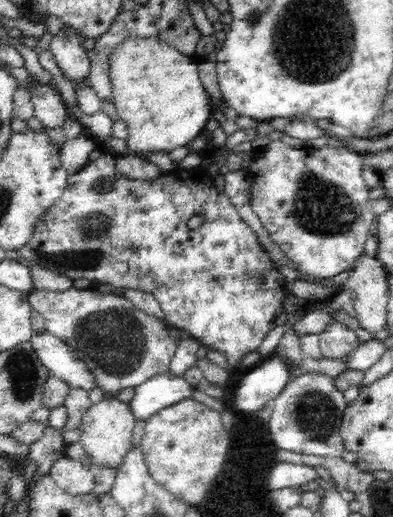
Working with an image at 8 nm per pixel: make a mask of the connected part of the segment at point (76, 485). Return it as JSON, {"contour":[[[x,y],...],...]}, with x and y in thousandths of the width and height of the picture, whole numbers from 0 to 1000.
{"contour":[[[170,882],[132,899],[125,921],[142,930],[142,944],[178,956],[232,954],[242,940],[242,909]]]}

